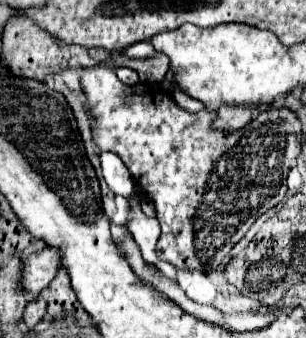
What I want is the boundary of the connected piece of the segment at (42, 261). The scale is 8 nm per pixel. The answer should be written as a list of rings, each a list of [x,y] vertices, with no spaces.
[[[46,247],[42,253],[26,257],[22,269],[24,291],[38,297],[40,291],[46,289],[48,283],[54,279],[58,267],[60,267],[60,253],[52,247]]]

